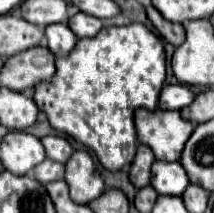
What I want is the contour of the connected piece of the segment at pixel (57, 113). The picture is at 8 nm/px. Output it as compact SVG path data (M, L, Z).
M138 22L108 26L94 38L78 40L72 54L56 58L56 74L36 86L34 100L54 130L94 150L104 168L122 170L134 160L138 148L134 110L156 110L164 80L164 46L156 34Z

